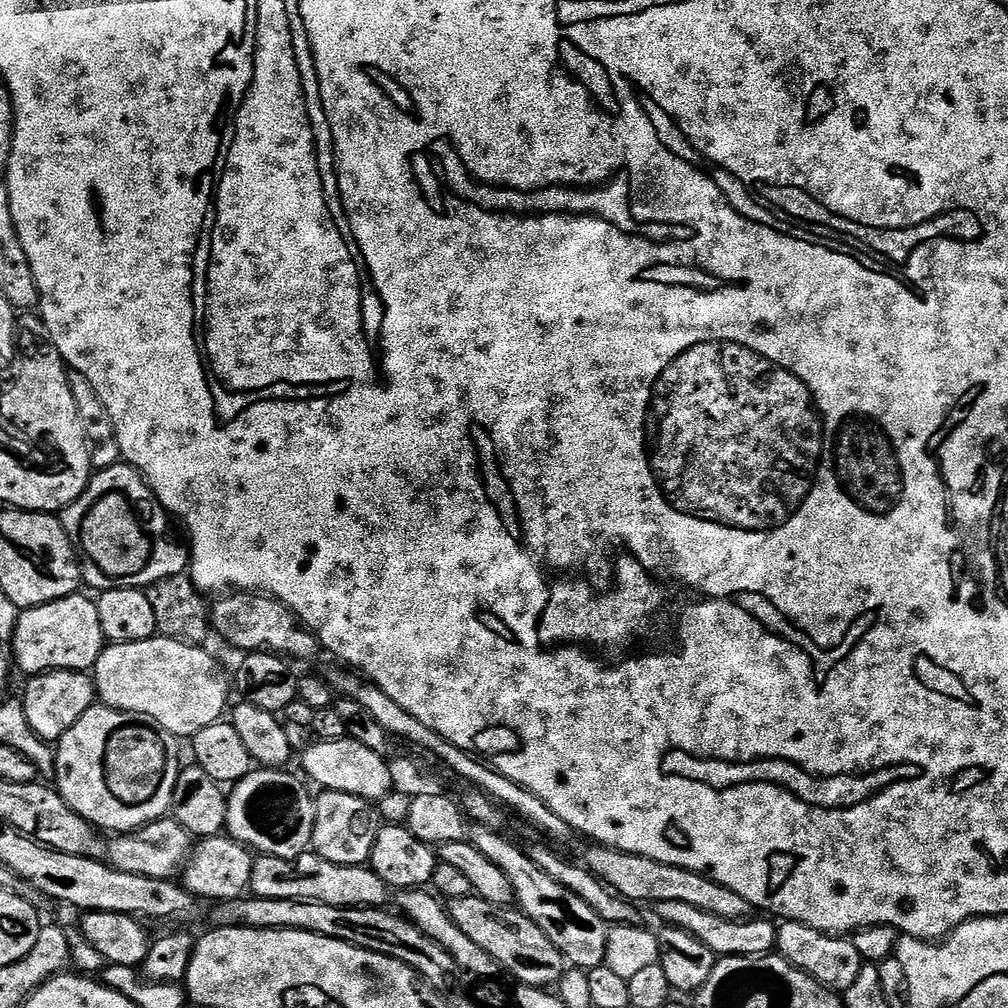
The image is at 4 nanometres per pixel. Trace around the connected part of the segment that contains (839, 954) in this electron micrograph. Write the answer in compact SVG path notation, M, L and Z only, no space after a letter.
M784 920L777 927L775 951L798 970L810 974L810 978L814 978L822 987L830 988L837 994L846 993L850 986L854 986L866 963L852 938L844 934L819 932L797 920Z

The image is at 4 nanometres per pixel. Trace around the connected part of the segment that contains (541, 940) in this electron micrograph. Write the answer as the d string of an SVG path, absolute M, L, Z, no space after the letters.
M477 894L453 899L447 909L458 930L493 956L505 973L520 980L516 982L530 988L547 989L560 983L566 971L565 956L524 911L512 906L500 907Z

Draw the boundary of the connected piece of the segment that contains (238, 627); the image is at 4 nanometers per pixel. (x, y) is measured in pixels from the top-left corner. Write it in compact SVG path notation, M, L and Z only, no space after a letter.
M233 591L231 594L224 594L219 597L217 604L213 603L210 608L210 628L213 633L216 632L232 648L241 648L241 653L251 654L253 652L271 652L279 654L285 658L297 656L300 660L312 660L316 655L321 655L322 649L316 635L308 631L301 624L296 614L282 602L278 602L272 596L266 596L259 592L241 592Z

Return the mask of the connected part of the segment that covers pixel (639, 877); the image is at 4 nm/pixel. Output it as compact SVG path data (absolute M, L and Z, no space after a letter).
M595 842L585 843L582 863L585 868L594 873L599 880L603 880L617 896L633 902L653 900L659 906L667 906L684 902L690 906L698 906L698 910L706 910L710 914L718 914L718 918L731 920L747 920L753 915L754 909L742 894L734 894L726 886L692 872L688 868L670 866L666 862L654 862L645 856L619 852L616 848L608 848L605 844Z

